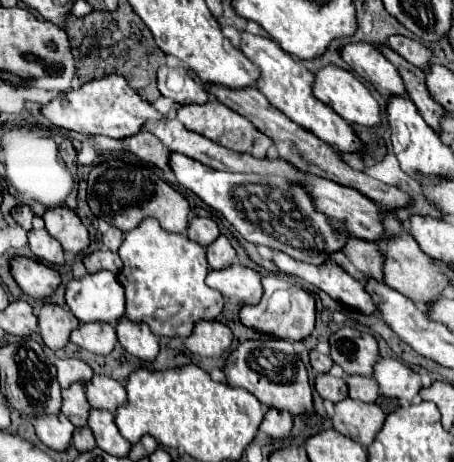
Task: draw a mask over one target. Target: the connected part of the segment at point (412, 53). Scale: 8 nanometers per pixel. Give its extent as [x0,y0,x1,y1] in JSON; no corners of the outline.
[389,35,433,71]

